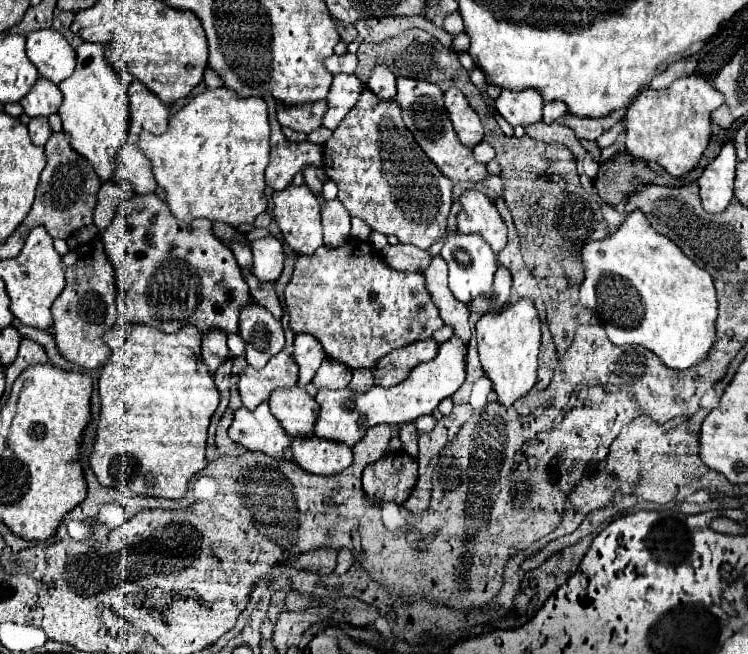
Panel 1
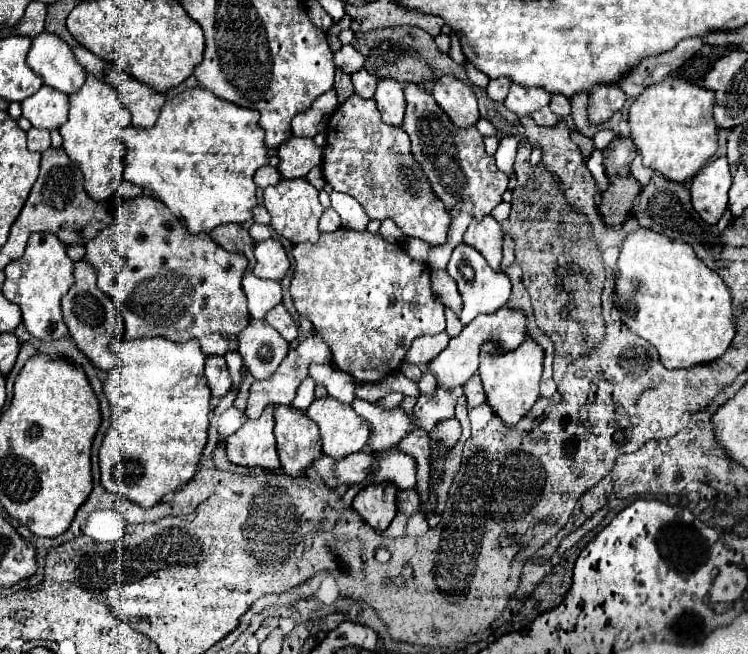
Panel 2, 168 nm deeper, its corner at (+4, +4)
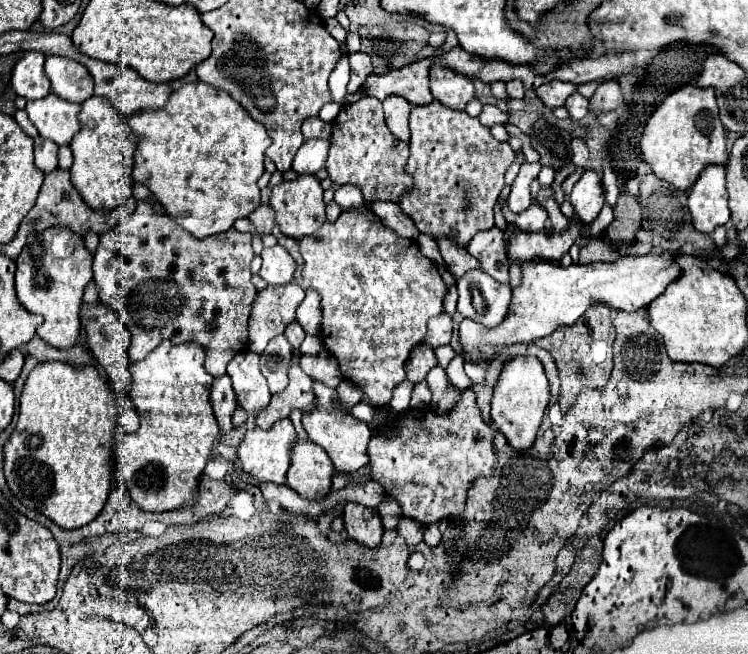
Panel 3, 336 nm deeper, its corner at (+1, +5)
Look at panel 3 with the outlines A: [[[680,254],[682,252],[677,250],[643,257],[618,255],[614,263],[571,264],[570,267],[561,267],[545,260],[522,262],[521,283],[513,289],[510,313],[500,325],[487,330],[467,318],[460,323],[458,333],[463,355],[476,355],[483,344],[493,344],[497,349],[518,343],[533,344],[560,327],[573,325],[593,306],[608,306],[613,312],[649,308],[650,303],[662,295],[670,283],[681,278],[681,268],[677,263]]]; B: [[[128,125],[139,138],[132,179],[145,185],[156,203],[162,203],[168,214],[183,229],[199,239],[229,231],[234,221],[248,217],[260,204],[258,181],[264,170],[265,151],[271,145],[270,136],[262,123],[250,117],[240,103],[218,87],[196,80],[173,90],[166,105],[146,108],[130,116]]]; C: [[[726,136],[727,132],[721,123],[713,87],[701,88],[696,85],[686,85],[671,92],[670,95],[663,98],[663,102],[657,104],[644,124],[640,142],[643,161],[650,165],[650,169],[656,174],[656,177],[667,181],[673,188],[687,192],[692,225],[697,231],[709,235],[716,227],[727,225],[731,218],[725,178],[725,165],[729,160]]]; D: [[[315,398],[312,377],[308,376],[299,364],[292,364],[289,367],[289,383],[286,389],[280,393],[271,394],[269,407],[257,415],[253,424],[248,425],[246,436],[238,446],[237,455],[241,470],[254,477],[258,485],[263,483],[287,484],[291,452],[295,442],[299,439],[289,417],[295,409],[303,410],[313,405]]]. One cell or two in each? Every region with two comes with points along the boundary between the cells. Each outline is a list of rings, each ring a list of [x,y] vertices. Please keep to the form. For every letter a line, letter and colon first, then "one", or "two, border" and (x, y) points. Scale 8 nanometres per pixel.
A: one
B: one
C: two, border (724, 166), (721, 164), (708, 164), (686, 191)
D: two, border (288, 418), (278, 420), (269, 429), (263, 429), (253, 424)

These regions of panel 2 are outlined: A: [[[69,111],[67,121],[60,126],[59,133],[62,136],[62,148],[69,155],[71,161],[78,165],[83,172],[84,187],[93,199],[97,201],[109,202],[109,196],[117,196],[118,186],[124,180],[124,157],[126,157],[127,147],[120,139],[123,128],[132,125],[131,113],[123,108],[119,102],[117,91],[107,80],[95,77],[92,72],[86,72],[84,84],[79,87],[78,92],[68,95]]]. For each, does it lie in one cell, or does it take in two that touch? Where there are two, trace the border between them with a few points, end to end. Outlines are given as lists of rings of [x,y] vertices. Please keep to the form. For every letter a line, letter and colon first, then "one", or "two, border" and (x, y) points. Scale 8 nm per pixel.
A: one

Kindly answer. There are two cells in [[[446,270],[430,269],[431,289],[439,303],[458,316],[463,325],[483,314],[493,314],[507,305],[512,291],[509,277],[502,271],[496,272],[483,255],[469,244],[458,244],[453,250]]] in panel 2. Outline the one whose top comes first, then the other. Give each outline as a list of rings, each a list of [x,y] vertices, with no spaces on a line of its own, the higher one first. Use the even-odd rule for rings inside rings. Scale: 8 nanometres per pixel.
[[[458,244],[453,250],[447,264],[447,274],[455,280],[463,300],[463,310],[458,316],[463,325],[469,324],[474,318],[483,314],[493,314],[507,305],[512,291],[509,277],[502,271],[496,272],[489,266],[483,255],[469,244]]]
[[[430,269],[430,281],[432,292],[438,298],[439,303],[450,308],[456,316],[461,315],[461,310],[463,310],[461,293],[457,283],[447,274],[447,271]]]

